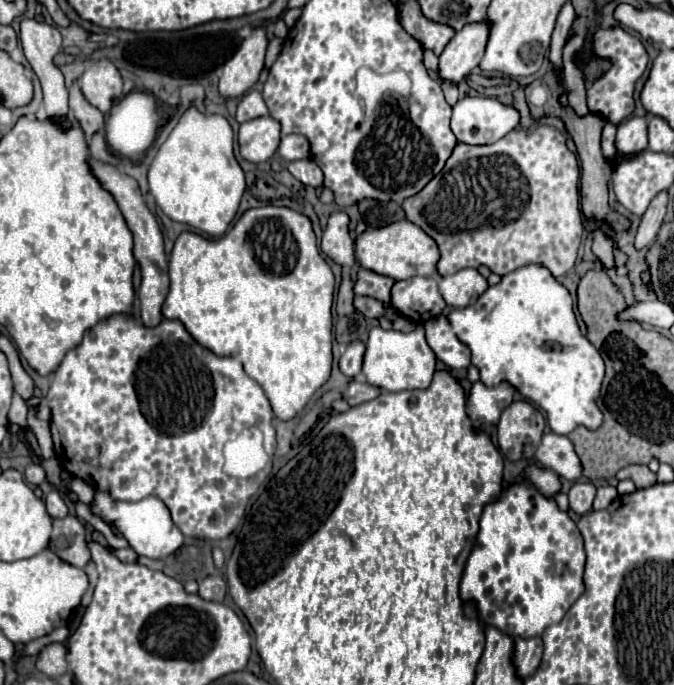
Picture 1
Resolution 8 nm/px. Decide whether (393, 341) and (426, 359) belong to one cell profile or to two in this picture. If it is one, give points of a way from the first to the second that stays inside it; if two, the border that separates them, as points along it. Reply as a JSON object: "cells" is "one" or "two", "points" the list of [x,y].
{"cells":"one","points":[[393,344]]}

